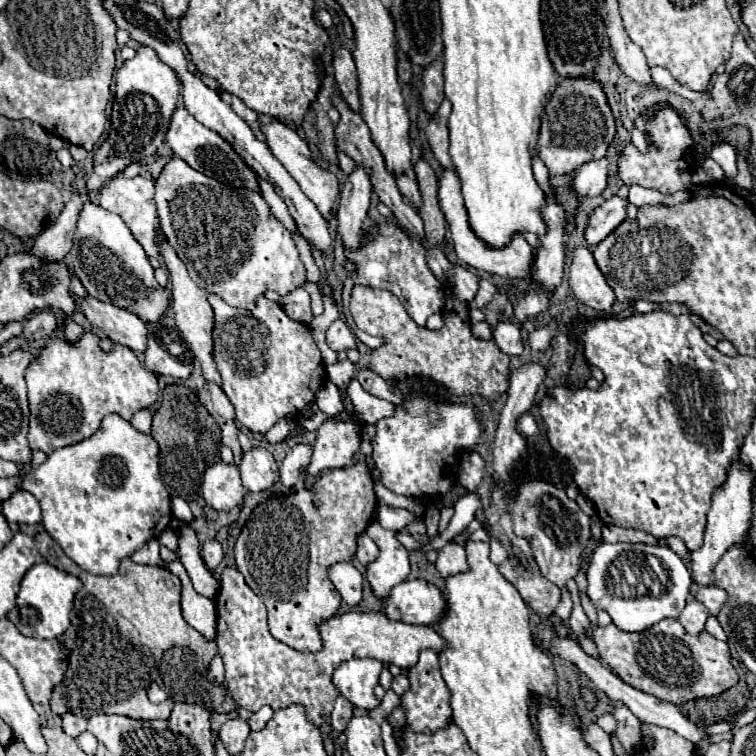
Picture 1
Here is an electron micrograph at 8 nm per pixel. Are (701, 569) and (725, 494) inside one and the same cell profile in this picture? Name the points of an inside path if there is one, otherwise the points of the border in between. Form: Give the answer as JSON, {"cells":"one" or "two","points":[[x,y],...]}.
{"cells":"one","points":[[703,563]]}

